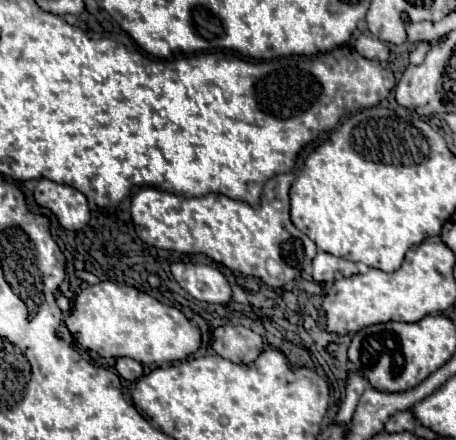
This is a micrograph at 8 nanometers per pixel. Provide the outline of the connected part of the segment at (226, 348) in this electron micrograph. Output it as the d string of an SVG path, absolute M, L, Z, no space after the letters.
M222 325L212 331L212 349L236 363L254 361L264 349L262 337L242 325Z

